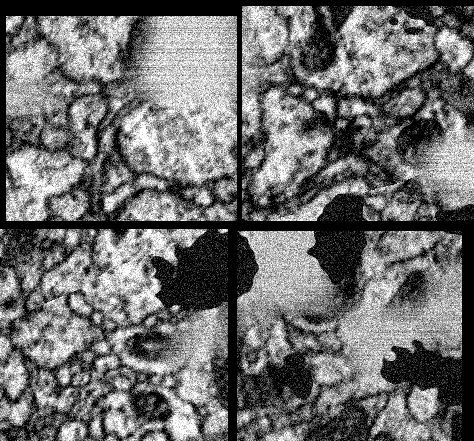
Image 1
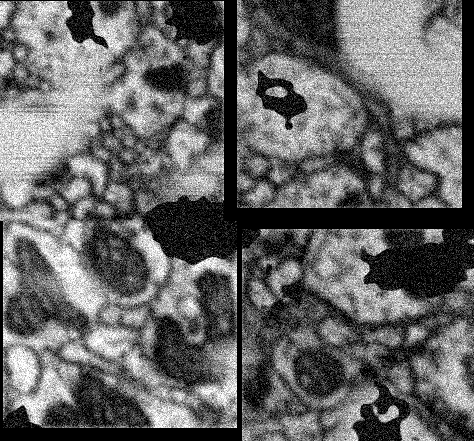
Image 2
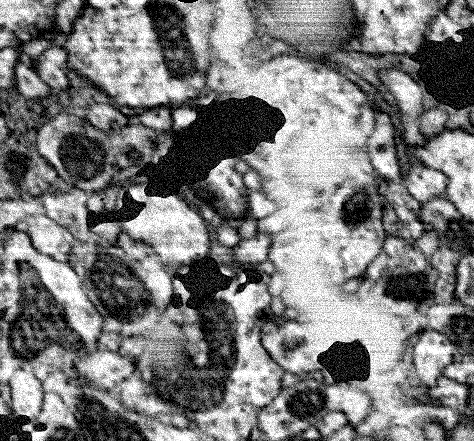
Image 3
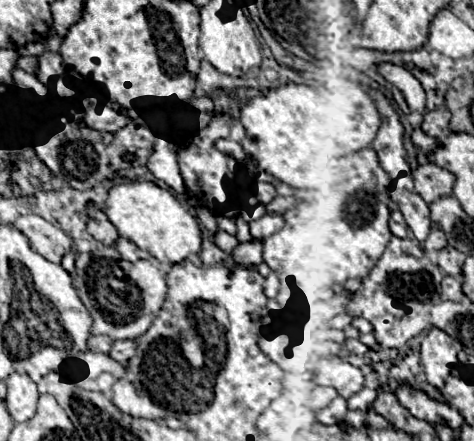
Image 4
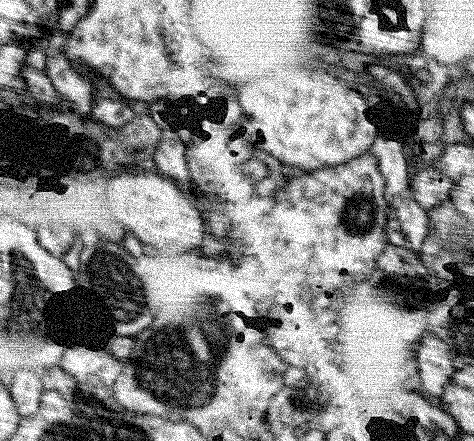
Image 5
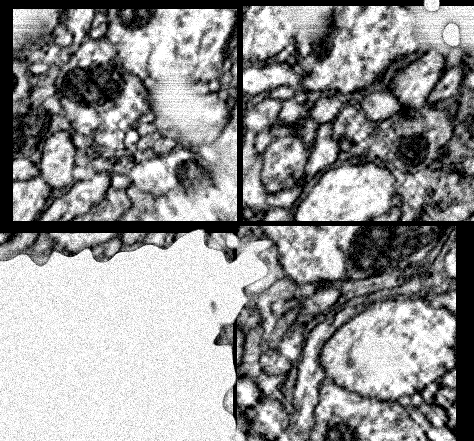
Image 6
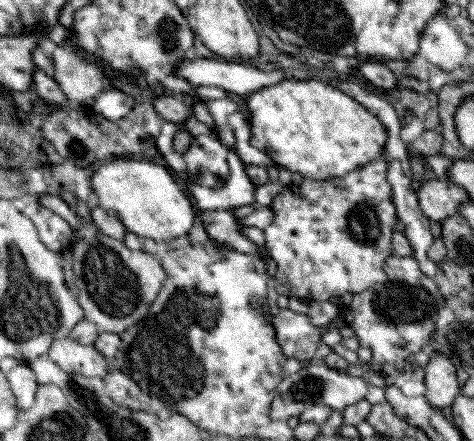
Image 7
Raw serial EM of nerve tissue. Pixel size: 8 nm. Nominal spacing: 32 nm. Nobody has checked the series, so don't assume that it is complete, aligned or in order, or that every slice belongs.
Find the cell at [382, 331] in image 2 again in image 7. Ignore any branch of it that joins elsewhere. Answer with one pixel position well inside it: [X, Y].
[169, 108]

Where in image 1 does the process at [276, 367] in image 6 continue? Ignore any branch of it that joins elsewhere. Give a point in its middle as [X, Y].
[52, 138]

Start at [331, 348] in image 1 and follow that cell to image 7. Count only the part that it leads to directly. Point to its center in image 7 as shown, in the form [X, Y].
[86, 334]

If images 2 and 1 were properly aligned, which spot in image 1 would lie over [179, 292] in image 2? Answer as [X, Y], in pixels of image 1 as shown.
[267, 321]

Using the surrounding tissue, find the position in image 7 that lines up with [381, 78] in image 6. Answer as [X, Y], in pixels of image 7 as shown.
[110, 77]

